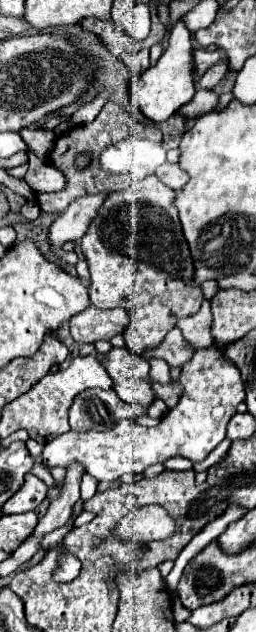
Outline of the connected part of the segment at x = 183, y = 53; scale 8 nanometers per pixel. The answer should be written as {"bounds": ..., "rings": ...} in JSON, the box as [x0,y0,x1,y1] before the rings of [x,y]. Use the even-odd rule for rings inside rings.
{"bounds":[130,19,196,123],"rings":[[[178,19],[170,29],[168,49],[164,51],[160,61],[154,67],[146,69],[144,73],[132,77],[132,81],[130,81],[130,93],[132,93],[138,109],[142,111],[142,115],[154,123],[160,123],[160,121],[166,121],[168,117],[172,117],[182,105],[190,103],[196,93],[192,69],[194,69],[194,63],[192,63],[190,31],[188,31],[186,23],[182,19]]]}

